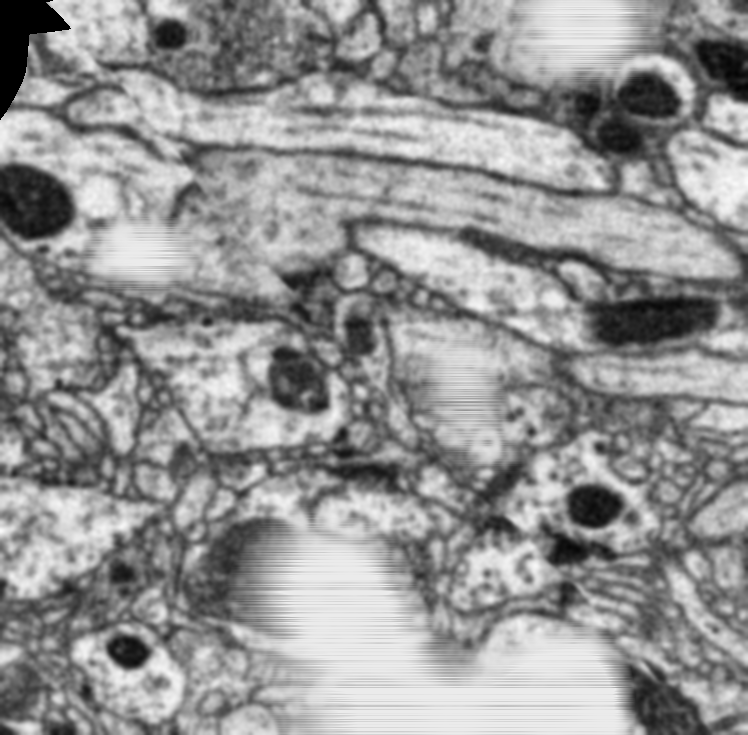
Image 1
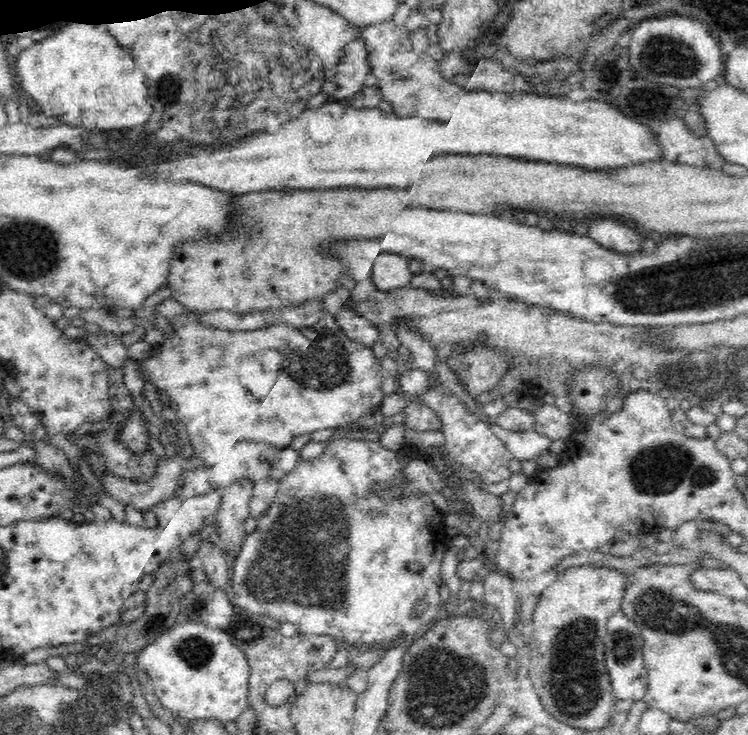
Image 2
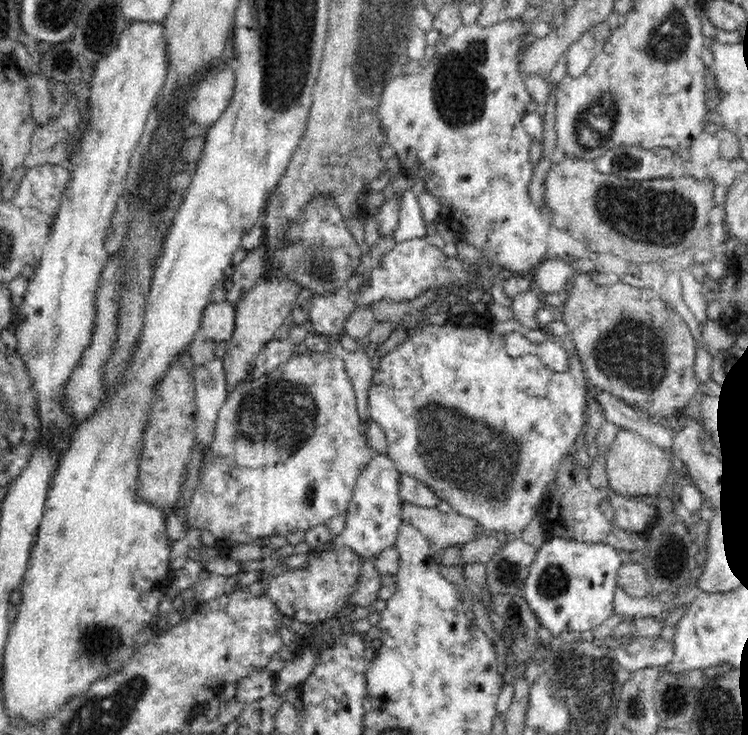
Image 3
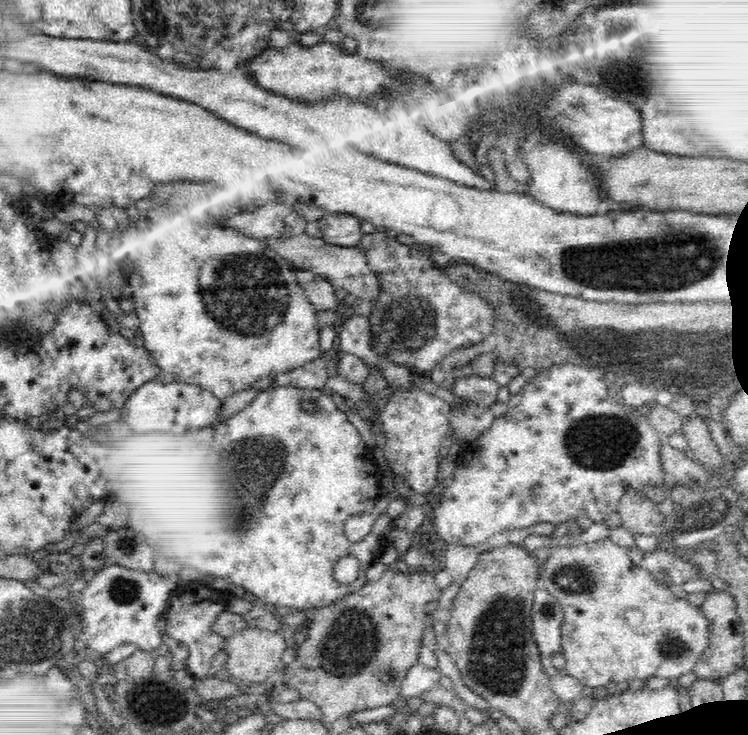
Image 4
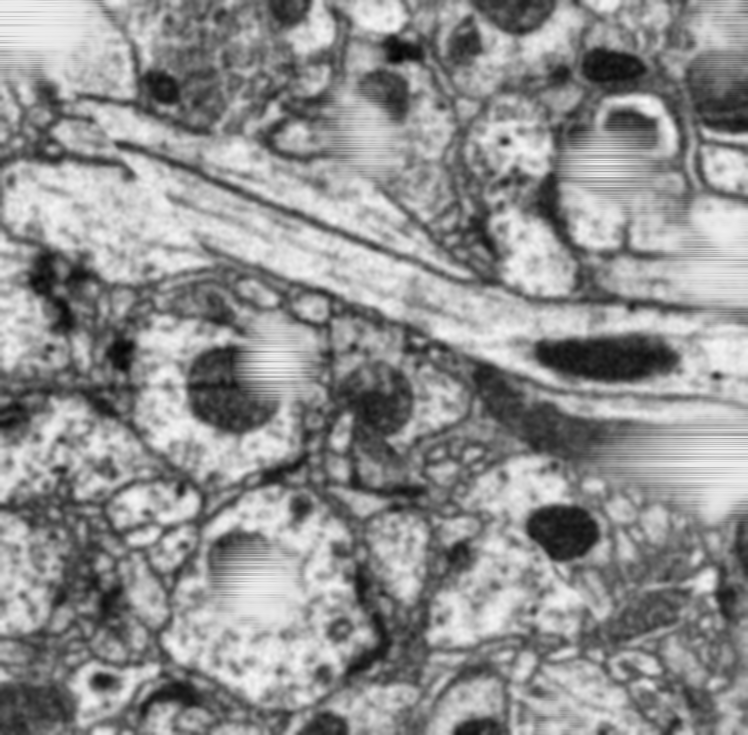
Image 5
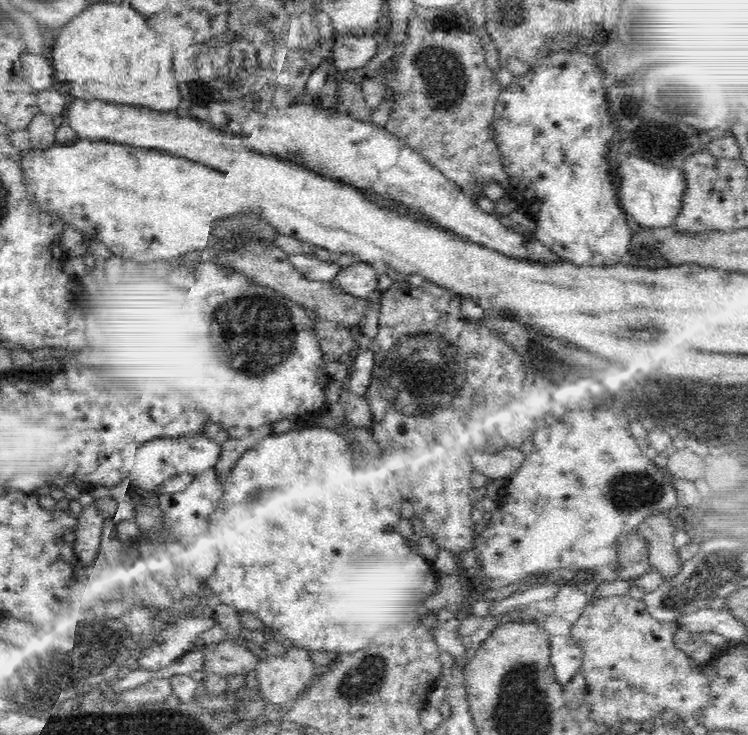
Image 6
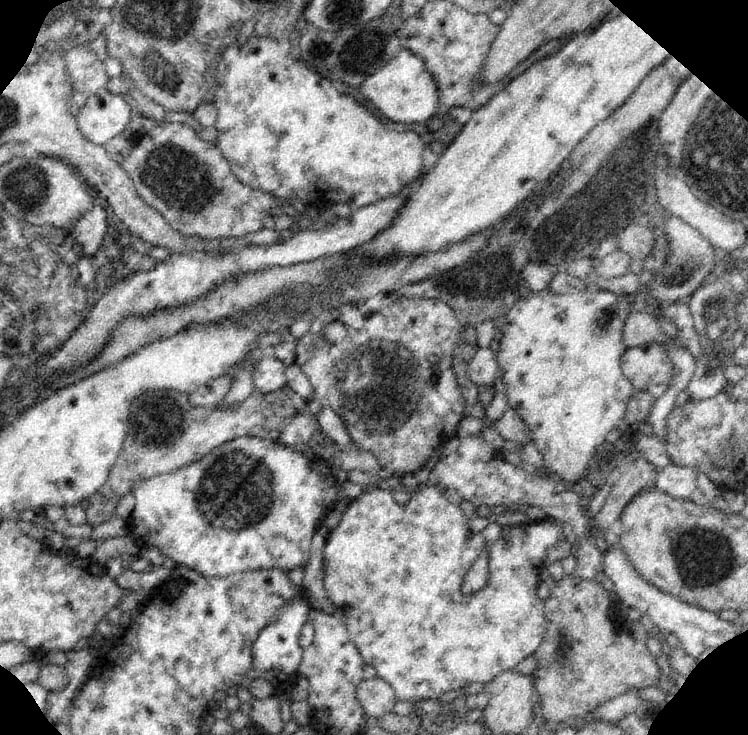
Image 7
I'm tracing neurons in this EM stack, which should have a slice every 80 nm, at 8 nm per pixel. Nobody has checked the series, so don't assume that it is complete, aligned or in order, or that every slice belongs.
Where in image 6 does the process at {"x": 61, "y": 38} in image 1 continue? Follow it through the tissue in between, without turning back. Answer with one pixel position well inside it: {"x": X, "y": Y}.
{"x": 110, "y": 43}

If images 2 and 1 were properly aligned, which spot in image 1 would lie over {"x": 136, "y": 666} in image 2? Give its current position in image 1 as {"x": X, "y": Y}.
{"x": 73, "y": 659}

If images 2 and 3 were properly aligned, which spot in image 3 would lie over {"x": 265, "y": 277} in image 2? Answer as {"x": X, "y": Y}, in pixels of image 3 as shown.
{"x": 170, "y": 420}

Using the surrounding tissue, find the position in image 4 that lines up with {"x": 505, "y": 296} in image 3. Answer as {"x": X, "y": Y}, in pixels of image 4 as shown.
{"x": 399, "y": 512}

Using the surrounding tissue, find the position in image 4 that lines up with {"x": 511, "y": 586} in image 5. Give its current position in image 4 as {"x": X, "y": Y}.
{"x": 529, "y": 474}

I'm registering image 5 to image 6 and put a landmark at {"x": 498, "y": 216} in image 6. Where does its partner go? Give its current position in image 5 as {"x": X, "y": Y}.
{"x": 452, "y": 245}

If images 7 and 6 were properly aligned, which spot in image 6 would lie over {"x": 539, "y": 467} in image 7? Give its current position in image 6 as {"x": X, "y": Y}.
{"x": 486, "y": 537}

